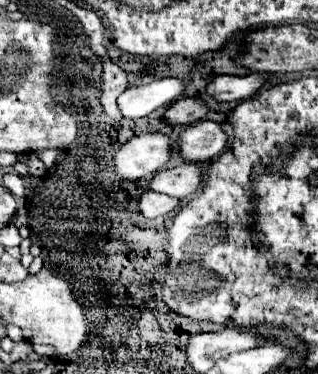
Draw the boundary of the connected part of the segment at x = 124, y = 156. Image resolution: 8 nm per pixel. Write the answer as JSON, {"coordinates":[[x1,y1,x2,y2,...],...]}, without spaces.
{"coordinates":[[143,134,131,138,113,158,115,170,125,180,143,180,163,168,171,160,171,140,167,134]]}

